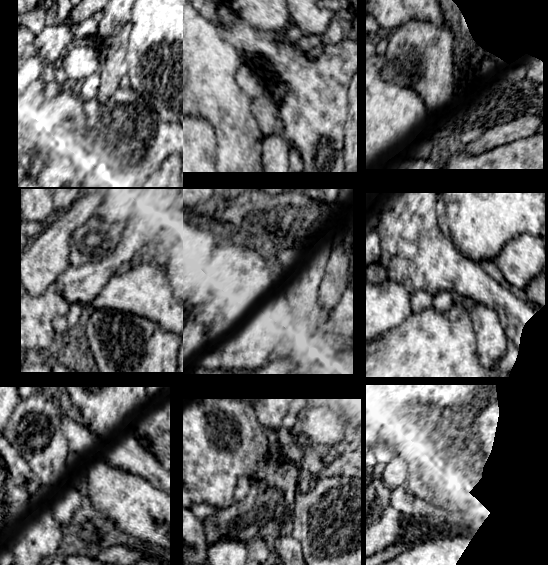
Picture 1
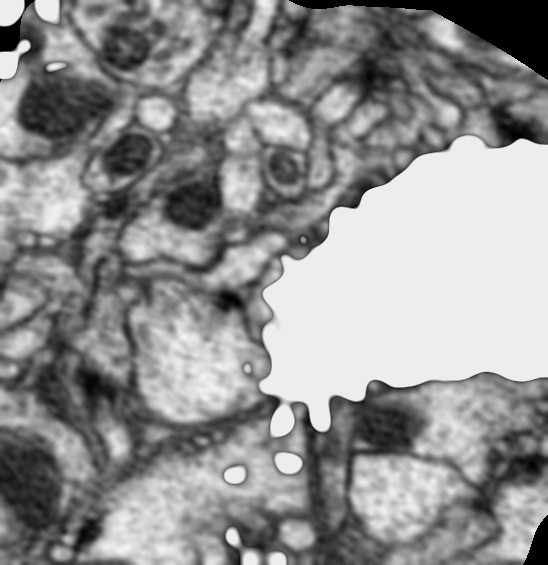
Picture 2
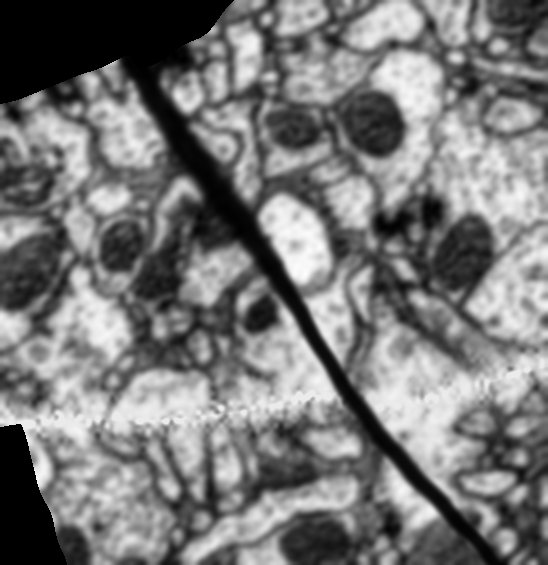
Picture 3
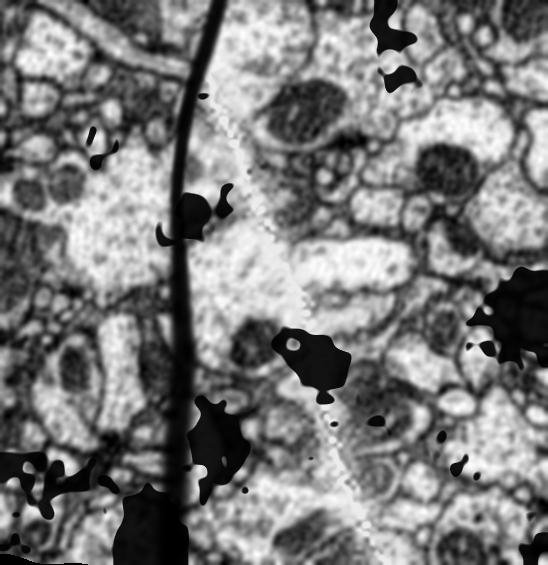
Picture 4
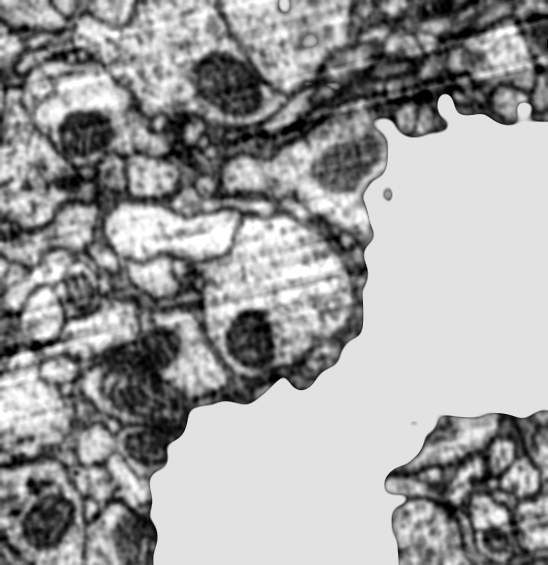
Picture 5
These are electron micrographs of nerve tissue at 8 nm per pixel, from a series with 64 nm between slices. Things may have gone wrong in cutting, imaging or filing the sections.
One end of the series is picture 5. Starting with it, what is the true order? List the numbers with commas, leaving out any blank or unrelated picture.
5, 4, 3, 2, 1

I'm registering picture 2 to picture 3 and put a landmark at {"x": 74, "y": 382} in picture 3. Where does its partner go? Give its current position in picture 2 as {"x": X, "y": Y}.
{"x": 4, "y": 219}

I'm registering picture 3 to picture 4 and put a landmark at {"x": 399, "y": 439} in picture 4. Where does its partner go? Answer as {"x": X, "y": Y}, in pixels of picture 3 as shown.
{"x": 162, "y": 203}

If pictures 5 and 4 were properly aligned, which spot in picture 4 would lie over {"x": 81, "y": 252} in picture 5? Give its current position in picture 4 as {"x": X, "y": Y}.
{"x": 444, "y": 288}

